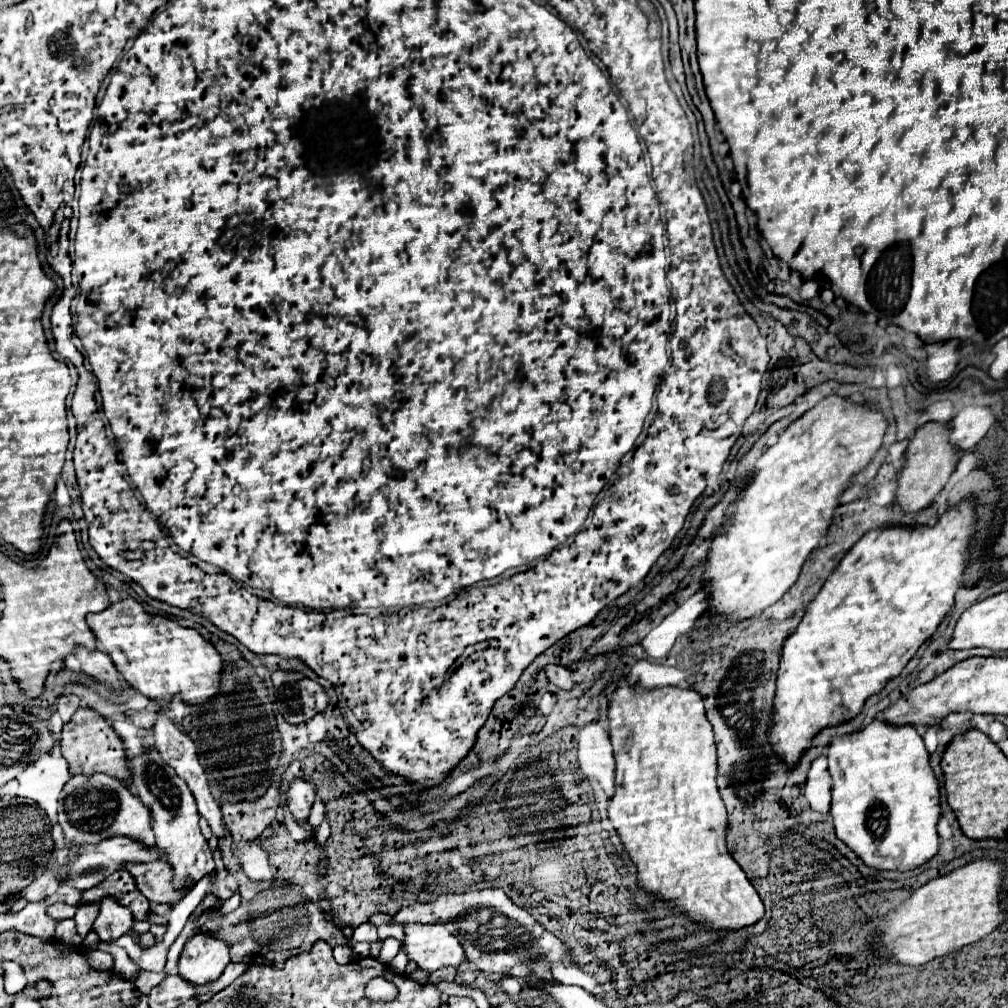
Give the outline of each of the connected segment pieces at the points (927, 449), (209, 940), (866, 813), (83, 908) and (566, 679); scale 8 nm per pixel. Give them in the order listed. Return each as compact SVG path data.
M925 424L909 440L905 450L905 464L901 468L901 476L899 476L899 484L893 500L893 504L899 504L903 512L917 512L927 508L933 502L933 498L943 490L949 476L953 474L959 462L959 454L949 444L949 434L951 430L947 426Z
M195 934L187 940L179 958L179 976L195 986L217 980L229 964L227 942L207 934Z
M875 720L865 730L833 738L827 758L833 778L835 834L867 866L907 872L939 852L939 782L929 766L923 738L913 726L889 728L889 724Z
M81 904L77 906L75 922L77 922L77 932L81 938L85 938L93 930L93 922L99 914L99 904Z
M551 664L551 666L545 668L545 672L547 672L547 678L551 680L551 684L555 684L555 686L561 688L561 690L571 690L573 684L575 684L573 678L571 678L571 670L569 670L569 668Z

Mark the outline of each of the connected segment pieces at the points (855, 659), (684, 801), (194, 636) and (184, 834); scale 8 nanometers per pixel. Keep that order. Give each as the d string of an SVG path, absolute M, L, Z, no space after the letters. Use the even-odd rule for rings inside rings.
M961 502L949 508L933 528L915 526L911 530L905 526L891 526L871 530L845 554L821 592L807 606L801 624L785 640L781 650L769 742L773 752L789 768L799 764L801 756L811 748L811 740L823 728L853 720L861 712L865 700L879 694L891 678L899 676L919 646L931 638L945 614L953 608L955 592L963 586L963 570L973 536L973 502Z
M623 680L609 702L609 734L617 762L609 820L637 866L637 886L659 900L671 902L675 912L685 914L691 922L701 922L707 930L737 932L757 924L765 914L763 902L725 846L727 810L715 784L717 754L713 728L705 716L701 694L673 686L657 690L631 688Z
M133 598L121 600L99 614L89 614L87 624L125 682L143 696L155 702L179 698L185 704L203 708L219 694L223 660L197 630L181 628L165 616L151 616Z
M145 752L143 756L137 756L129 760L133 770L133 790L139 792L141 802L151 810L151 828L155 832L155 846L165 854L167 862L173 868L173 888L177 892L193 888L203 876L211 874L215 870L213 854L209 850L207 840L201 836L199 830L199 812L195 798L187 784L177 776L177 772L163 764L159 752Z

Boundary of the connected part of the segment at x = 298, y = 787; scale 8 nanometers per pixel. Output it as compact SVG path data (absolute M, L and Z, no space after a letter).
M295 780L289 788L289 812L293 814L295 822L307 822L311 814L311 806L315 802L315 790L305 780Z

